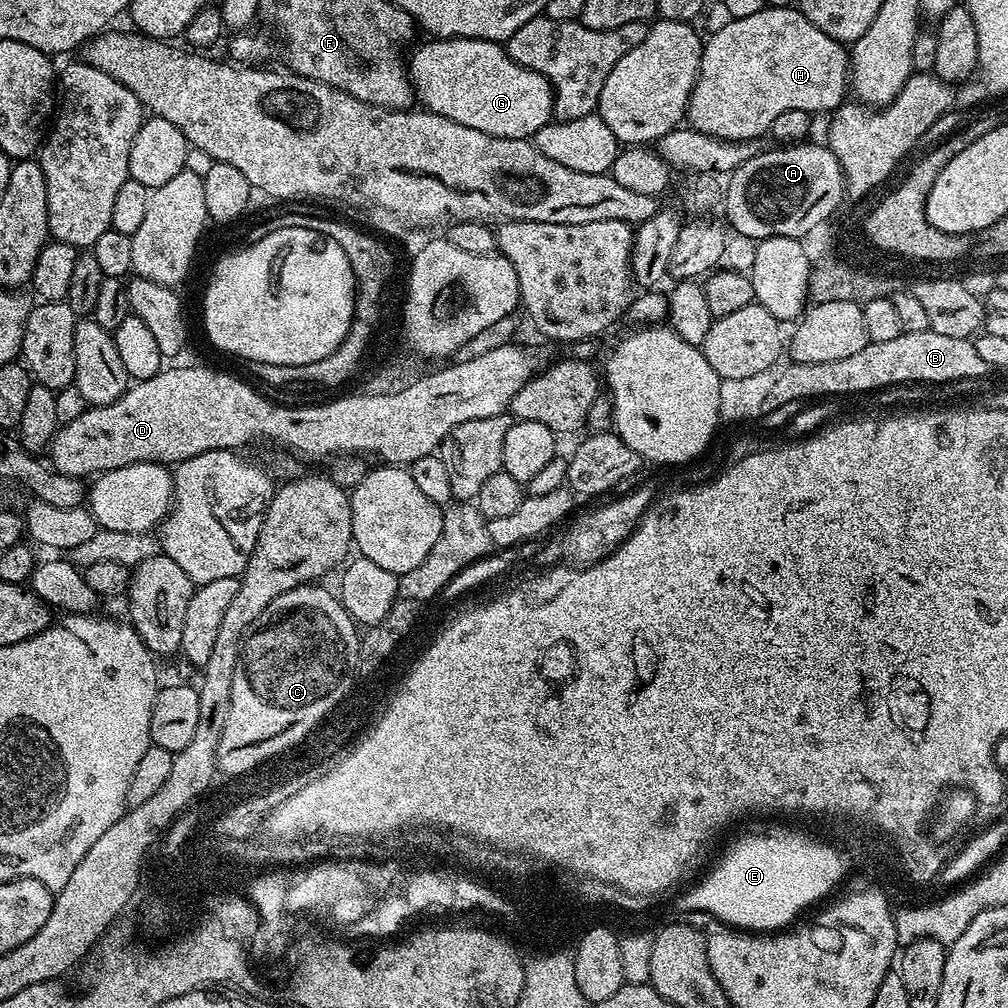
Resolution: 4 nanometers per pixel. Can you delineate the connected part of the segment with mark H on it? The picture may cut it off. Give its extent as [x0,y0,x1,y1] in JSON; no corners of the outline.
[686,6,850,140]

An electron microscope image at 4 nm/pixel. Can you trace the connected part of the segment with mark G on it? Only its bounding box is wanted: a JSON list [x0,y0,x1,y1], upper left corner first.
[410,38,554,140]

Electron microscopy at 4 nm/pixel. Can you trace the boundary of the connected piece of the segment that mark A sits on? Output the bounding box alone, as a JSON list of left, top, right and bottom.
[724,143,846,242]

